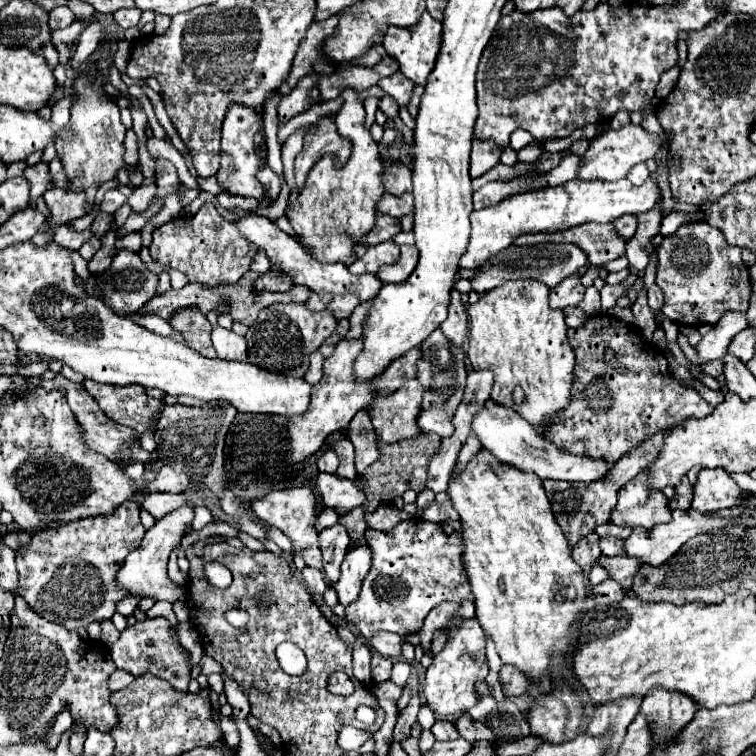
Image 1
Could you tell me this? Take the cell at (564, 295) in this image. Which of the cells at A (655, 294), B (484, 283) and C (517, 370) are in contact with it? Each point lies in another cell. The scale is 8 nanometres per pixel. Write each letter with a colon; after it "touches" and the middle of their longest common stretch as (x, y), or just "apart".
A: apart
B: touches (563, 279)
C: touches (550, 304)

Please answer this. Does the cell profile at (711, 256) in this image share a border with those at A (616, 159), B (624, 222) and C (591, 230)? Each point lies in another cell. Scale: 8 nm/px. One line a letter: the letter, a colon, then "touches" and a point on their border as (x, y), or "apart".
A: apart
B: apart
C: apart

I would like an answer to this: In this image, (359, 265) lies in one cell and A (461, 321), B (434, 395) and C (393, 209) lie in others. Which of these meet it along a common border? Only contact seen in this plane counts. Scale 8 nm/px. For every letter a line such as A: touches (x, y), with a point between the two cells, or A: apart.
A: apart
B: apart
C: apart

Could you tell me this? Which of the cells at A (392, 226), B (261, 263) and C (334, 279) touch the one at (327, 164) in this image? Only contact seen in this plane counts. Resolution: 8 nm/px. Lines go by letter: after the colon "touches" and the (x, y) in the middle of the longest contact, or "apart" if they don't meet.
A: touches (369, 229)
B: apart
C: touches (319, 259)

